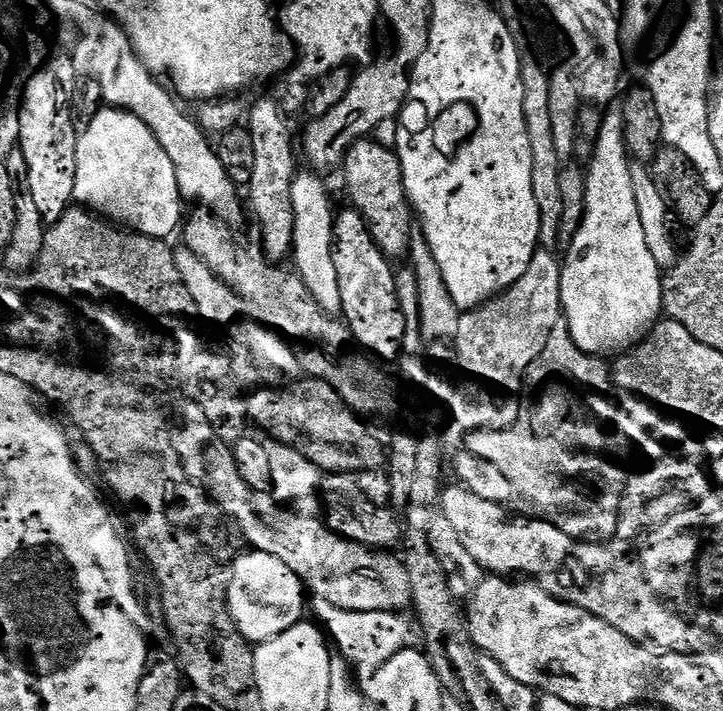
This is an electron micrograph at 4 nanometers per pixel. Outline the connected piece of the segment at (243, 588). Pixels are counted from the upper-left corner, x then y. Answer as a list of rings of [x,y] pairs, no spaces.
[[[248,550],[232,561],[230,569],[233,577],[229,586],[228,613],[232,615],[236,628],[245,636],[249,644],[255,646],[270,638],[278,638],[278,634],[290,630],[290,626],[299,624],[305,619],[305,586],[294,574],[294,570],[290,570],[290,566],[286,566],[286,562],[278,562],[278,558],[274,558],[270,554]]]

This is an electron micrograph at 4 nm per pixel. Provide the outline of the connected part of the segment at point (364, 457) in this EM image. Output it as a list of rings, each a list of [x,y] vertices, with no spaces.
[[[300,378],[289,384],[292,385],[284,389],[261,387],[247,397],[249,421],[253,425],[256,423],[266,435],[272,436],[268,438],[302,454],[302,458],[306,458],[324,474],[359,474],[385,467],[385,445],[384,448],[380,445],[379,438],[364,425],[367,423],[349,408],[338,390],[334,390],[334,386],[324,380],[311,378]]]

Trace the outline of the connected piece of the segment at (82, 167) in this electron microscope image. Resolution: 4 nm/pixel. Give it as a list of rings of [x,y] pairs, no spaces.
[[[113,106],[101,107],[101,112],[93,118],[88,124],[88,129],[79,133],[76,142],[76,153],[78,154],[78,162],[76,163],[76,177],[74,178],[74,194],[73,201],[77,205],[83,206],[101,217],[107,218],[109,221],[115,222],[120,226],[127,226],[131,231],[141,232],[143,236],[156,236],[159,240],[168,240],[171,237],[171,232],[181,227],[182,219],[180,215],[183,214],[185,205],[182,203],[180,194],[180,187],[178,186],[178,178],[174,174],[174,162],[170,162],[170,154],[166,154],[166,150],[158,142],[158,138],[150,130],[150,126],[146,126],[146,122],[142,122],[133,114],[133,112],[126,112],[123,108],[116,108]]]

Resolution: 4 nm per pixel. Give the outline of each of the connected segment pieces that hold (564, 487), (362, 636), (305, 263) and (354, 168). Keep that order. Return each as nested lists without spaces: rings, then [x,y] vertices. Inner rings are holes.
[[[563,318],[558,322],[558,326],[554,326],[554,330],[550,330],[550,338],[546,338],[546,346],[542,350],[542,354],[538,354],[530,362],[530,366],[524,372],[524,384],[530,386],[532,384],[532,393],[525,395],[520,401],[520,413],[515,422],[508,428],[502,430],[486,430],[485,428],[477,428],[469,431],[468,436],[464,440],[463,447],[470,454],[474,454],[478,458],[486,458],[486,462],[494,462],[494,466],[498,466],[498,470],[502,470],[502,474],[506,476],[506,482],[510,482],[513,493],[517,497],[524,499],[524,504],[529,513],[533,517],[550,522],[554,526],[558,526],[558,530],[562,530],[562,534],[573,536],[576,540],[585,542],[608,542],[616,536],[616,527],[618,526],[618,510],[620,503],[624,497],[624,487],[628,481],[629,469],[624,469],[624,444],[625,437],[622,435],[616,423],[618,420],[618,408],[610,399],[614,392],[612,382],[612,374],[609,365],[605,363],[601,357],[591,356],[576,345],[574,338],[570,334],[567,322]]]
[[[316,600],[314,606],[315,619],[326,629],[327,639],[339,655],[341,652],[356,667],[361,678],[373,676],[387,660],[394,658],[394,654],[401,652],[409,643],[407,615],[398,612],[351,612],[330,606],[330,602],[325,600]]]
[[[311,170],[297,171],[294,178],[294,242],[290,260],[314,300],[327,312],[336,314],[342,306],[342,290],[338,290],[338,270],[334,270],[332,249],[336,216],[332,212],[328,188],[320,180],[323,179]]]
[[[373,138],[354,142],[354,146],[350,146],[350,150],[344,155],[343,172],[348,196],[352,199],[349,200],[351,207],[362,214],[368,224],[368,233],[372,235],[376,245],[389,258],[407,257],[412,246],[414,213],[406,194],[400,159],[396,157],[395,151],[380,145]]]

